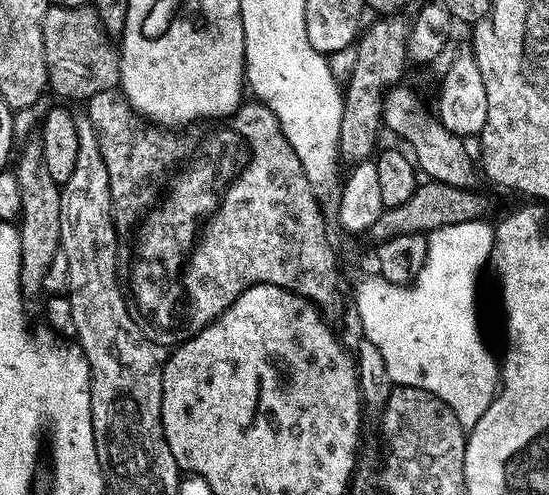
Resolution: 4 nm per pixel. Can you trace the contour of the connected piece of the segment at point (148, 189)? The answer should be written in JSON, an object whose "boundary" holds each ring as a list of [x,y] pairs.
{"boundary":[[[118,89],[97,92],[97,96],[86,99],[85,106],[86,121],[97,136],[101,160],[105,160],[105,168],[109,172],[109,196],[116,227],[120,231],[127,230],[140,221],[141,215],[156,199],[155,185],[159,177],[166,170],[174,171],[184,161],[183,153],[189,142],[178,138],[175,135],[178,133],[142,118]]]}

